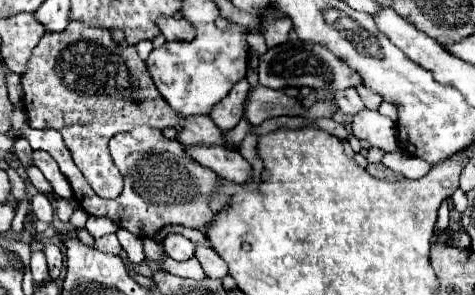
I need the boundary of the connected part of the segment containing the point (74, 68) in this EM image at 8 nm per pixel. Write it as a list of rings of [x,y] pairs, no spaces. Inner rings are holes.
[[[71,22],[67,30],[59,34],[45,34],[27,60],[21,86],[29,126],[57,128],[63,140],[69,142],[75,164],[83,170],[83,176],[101,198],[117,198],[123,192],[123,176],[119,168],[113,166],[107,150],[109,138],[117,132],[129,132],[141,124],[159,130],[177,126],[177,140],[185,146],[225,146],[239,150],[209,116],[179,118],[155,88],[135,46],[117,48],[109,30],[97,26]]]

